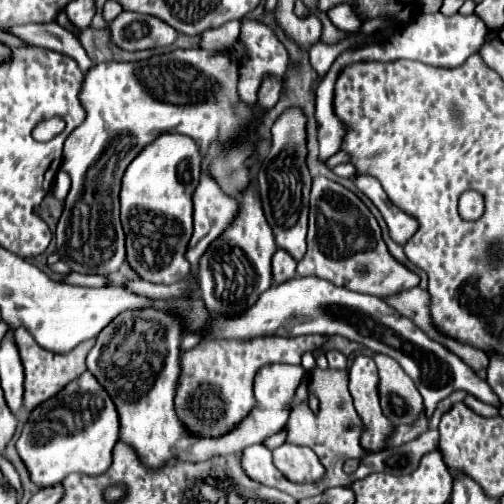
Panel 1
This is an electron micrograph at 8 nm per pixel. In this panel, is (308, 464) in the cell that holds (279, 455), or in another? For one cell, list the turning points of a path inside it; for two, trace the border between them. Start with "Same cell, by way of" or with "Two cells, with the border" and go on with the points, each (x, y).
Same cell, by way of (287, 450)

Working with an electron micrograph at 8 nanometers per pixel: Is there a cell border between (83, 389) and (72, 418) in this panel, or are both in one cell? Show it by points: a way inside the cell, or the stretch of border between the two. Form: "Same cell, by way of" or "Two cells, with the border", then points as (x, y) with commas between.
Same cell, by way of (75, 405)

